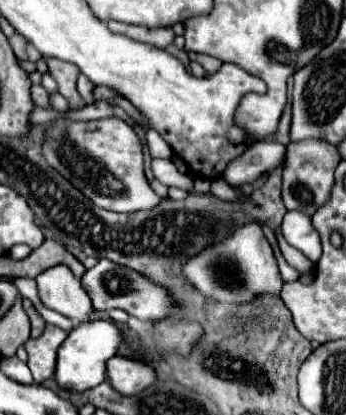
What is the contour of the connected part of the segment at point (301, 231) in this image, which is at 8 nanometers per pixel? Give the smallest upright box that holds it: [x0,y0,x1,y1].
[282,211,322,263]

